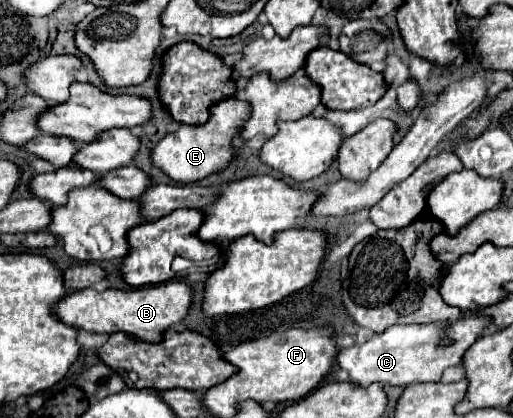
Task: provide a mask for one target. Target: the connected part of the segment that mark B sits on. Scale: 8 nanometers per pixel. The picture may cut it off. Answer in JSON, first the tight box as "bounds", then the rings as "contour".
{"bounds":[54,281,194,343],"contour":[[[168,281],[140,289],[106,289],[106,291],[82,289],[66,295],[66,299],[62,299],[54,307],[54,311],[66,325],[74,325],[84,331],[92,333],[124,331],[142,341],[158,343],[162,341],[162,333],[168,327],[182,323],[186,319],[192,307],[192,295],[194,295],[192,287],[184,281]]]}

